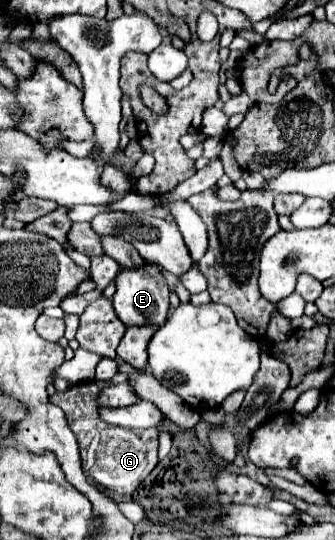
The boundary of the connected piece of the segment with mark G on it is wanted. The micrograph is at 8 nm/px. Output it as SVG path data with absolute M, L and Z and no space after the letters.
M85 381L71 385L67 391L55 391L49 399L57 407L63 409L71 431L77 437L79 449L81 449L81 461L83 461L83 473L97 485L115 491L119 495L129 495L133 493L143 479L155 469L158 459L158 428L151 427L147 429L123 429L117 425L107 425L99 417L99 397L101 389L95 381Z

